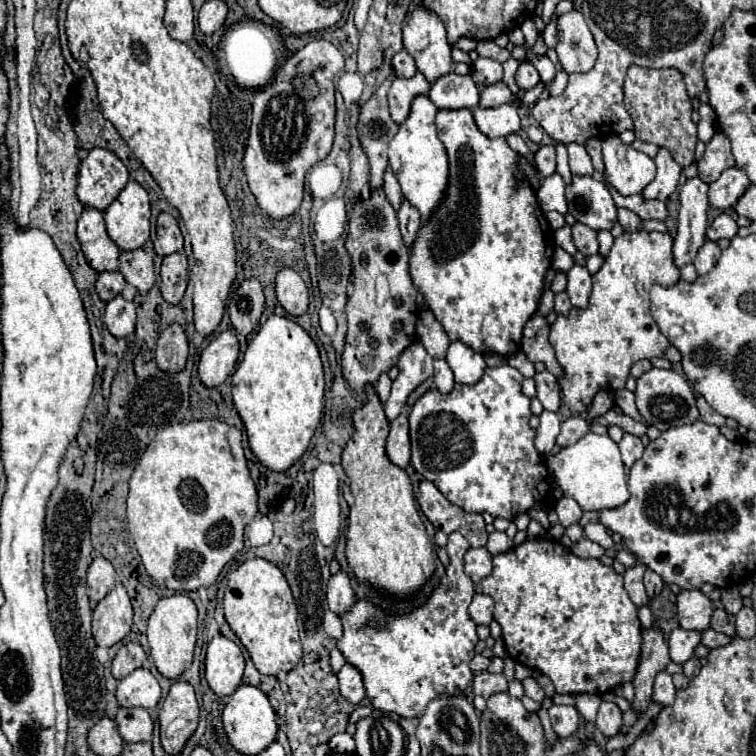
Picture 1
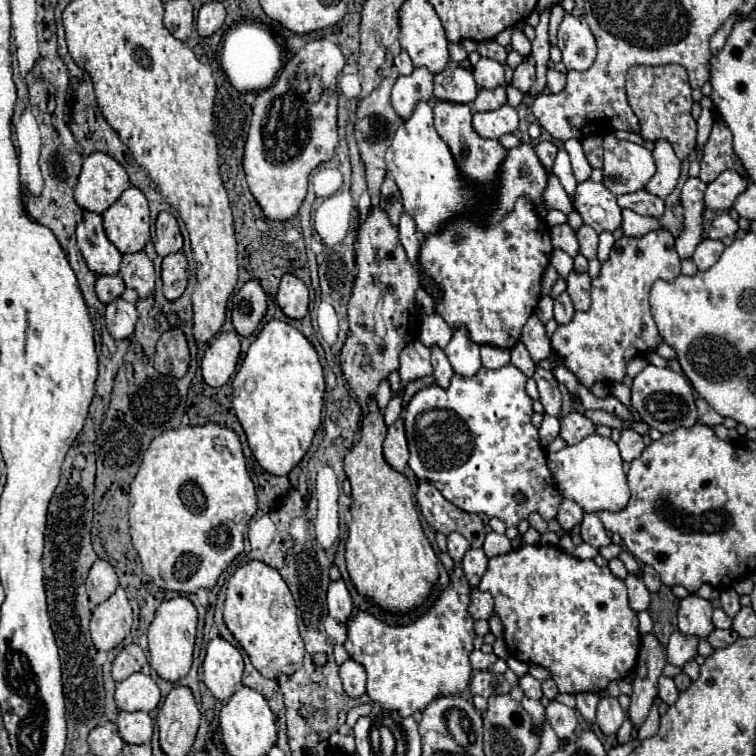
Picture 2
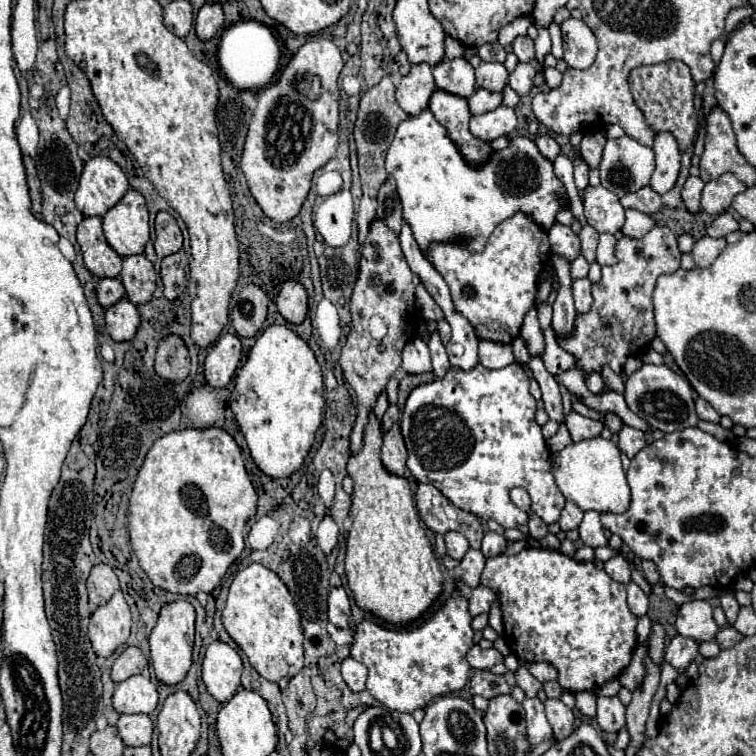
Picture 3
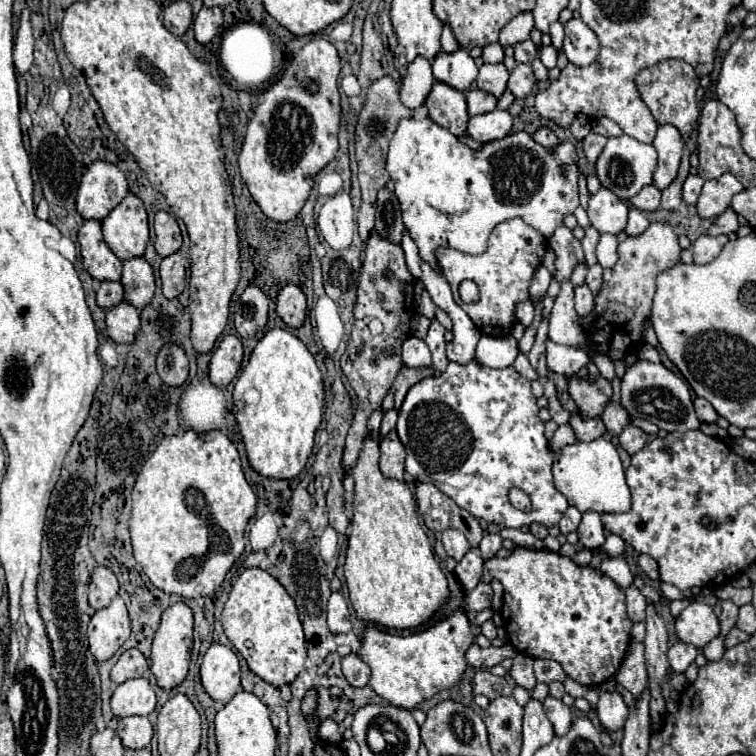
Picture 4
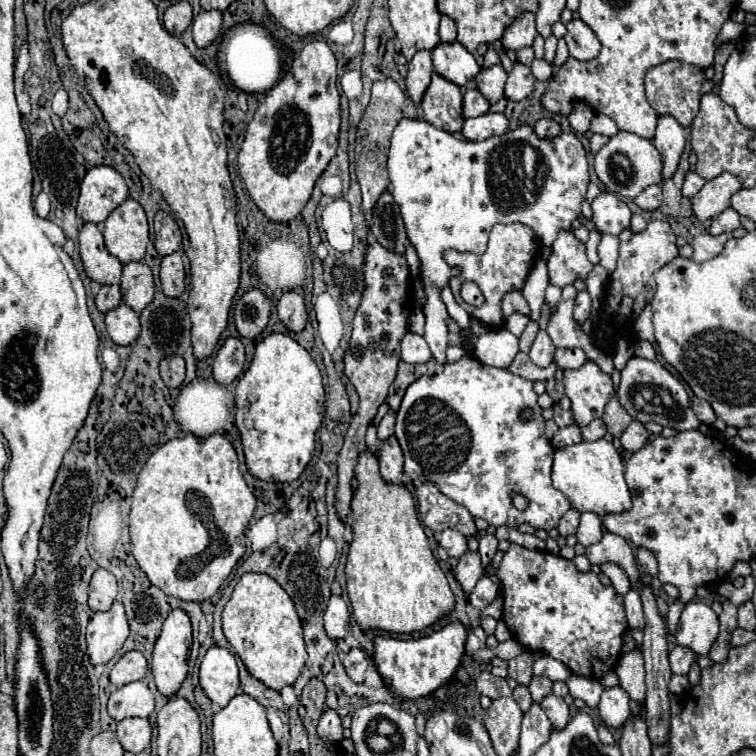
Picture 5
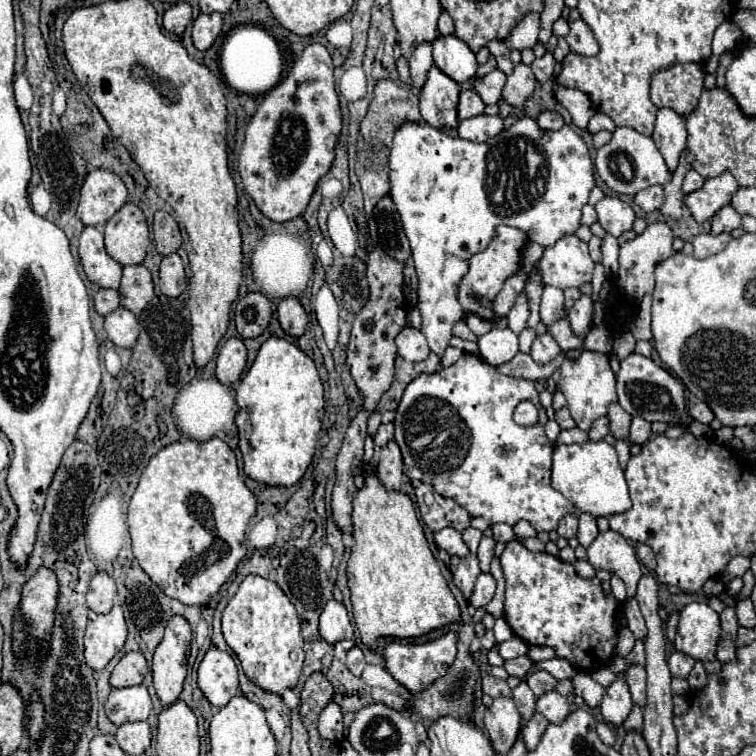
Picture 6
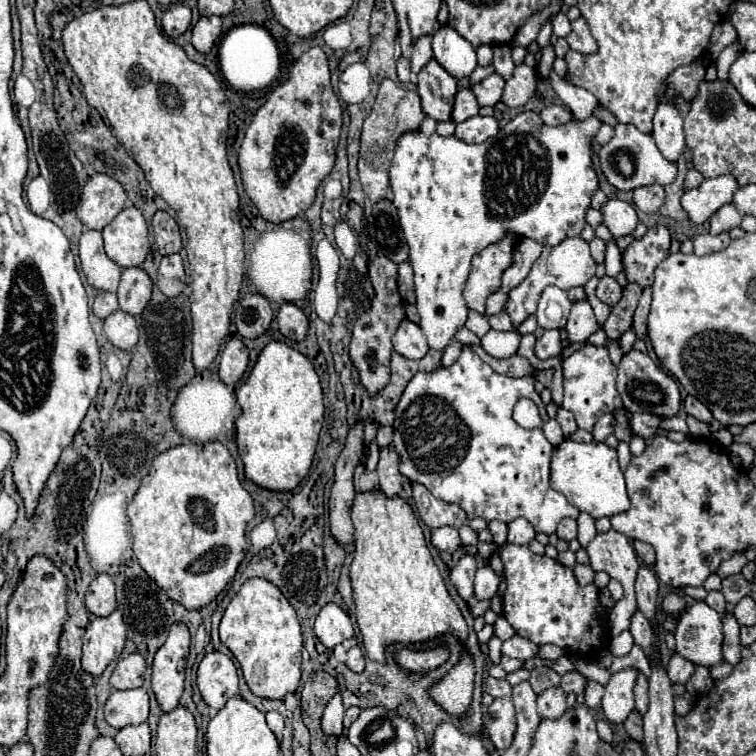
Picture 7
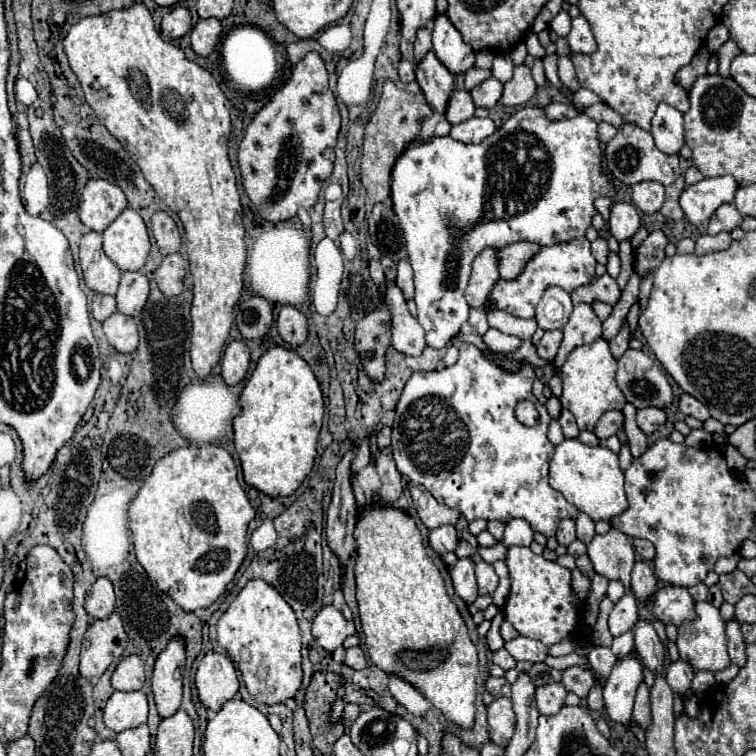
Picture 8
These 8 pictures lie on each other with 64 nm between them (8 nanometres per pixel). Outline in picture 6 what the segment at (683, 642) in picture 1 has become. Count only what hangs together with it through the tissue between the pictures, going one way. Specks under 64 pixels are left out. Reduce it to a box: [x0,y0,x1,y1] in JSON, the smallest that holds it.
[668,652,694,678]

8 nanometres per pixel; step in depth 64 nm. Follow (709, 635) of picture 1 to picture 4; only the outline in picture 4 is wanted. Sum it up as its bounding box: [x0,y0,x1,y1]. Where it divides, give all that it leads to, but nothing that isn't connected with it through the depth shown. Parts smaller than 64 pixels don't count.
[726,628,750,648]

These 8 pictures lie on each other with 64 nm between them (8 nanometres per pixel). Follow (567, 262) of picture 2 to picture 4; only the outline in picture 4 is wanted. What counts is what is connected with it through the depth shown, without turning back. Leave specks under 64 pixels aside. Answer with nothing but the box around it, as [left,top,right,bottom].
[548,280,590,350]

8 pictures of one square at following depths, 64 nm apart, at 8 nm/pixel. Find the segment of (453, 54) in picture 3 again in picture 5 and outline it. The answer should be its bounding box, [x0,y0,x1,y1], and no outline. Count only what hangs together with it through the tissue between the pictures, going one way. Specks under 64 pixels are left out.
[440,16,456,42]

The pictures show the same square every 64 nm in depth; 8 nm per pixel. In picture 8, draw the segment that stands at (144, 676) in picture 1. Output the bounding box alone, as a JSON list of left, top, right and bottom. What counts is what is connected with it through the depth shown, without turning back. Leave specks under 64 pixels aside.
[104,688,148,734]

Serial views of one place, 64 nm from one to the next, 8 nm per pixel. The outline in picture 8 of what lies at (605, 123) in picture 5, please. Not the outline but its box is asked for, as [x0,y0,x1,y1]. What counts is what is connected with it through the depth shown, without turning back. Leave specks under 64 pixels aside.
[392,106,616,348]

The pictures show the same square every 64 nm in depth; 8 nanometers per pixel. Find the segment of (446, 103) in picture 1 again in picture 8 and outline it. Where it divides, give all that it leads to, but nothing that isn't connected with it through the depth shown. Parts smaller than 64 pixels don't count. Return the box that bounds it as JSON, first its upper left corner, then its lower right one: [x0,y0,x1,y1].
[432,14,474,74]

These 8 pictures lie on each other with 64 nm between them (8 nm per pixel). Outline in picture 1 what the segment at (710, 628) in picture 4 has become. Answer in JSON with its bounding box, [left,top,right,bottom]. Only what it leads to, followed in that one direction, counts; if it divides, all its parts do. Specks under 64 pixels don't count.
[678,590,714,632]

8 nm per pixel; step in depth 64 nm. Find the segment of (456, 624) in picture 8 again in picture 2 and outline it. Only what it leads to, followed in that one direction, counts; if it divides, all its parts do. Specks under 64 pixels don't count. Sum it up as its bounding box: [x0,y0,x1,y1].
[344,398,440,614]

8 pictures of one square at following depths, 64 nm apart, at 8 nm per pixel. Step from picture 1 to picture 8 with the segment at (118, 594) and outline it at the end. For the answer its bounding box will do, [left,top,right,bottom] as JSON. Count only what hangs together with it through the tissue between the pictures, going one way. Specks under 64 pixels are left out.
[80,612,128,680]

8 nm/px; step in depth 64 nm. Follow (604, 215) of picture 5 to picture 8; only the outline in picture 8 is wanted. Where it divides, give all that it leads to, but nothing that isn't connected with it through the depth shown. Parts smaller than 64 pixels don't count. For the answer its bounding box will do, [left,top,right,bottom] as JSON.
[610,202,640,242]

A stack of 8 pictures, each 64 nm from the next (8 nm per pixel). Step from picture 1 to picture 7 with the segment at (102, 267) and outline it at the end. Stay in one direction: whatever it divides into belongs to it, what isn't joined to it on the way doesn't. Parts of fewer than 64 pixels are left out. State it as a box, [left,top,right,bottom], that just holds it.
[80,230,122,292]

